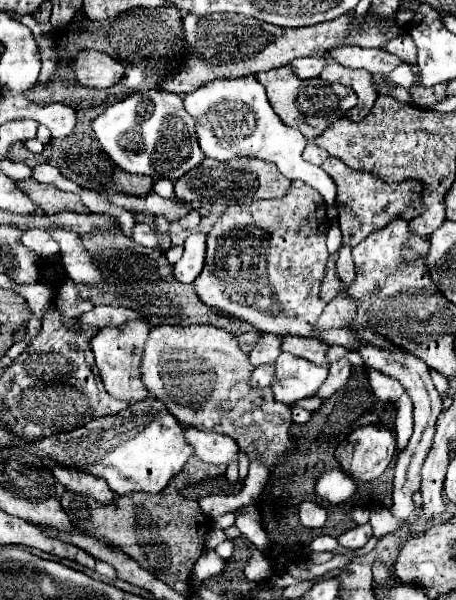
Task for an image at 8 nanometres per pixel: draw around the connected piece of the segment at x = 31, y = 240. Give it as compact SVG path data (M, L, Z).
M27 229L23 233L23 241L31 247L39 257L53 257L59 253L59 245L51 239L45 229Z

